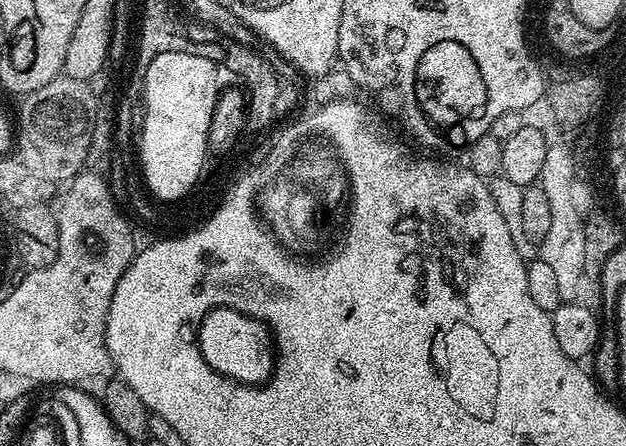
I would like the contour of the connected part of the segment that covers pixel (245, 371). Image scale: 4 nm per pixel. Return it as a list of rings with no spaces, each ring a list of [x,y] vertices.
[[[214,301],[203,311],[202,317],[194,321],[194,349],[202,357],[202,365],[222,377],[222,381],[240,383],[241,389],[254,389],[254,393],[266,393],[278,377],[278,365],[282,365],[282,341],[274,333],[274,325],[242,305],[226,305],[226,301]]]

